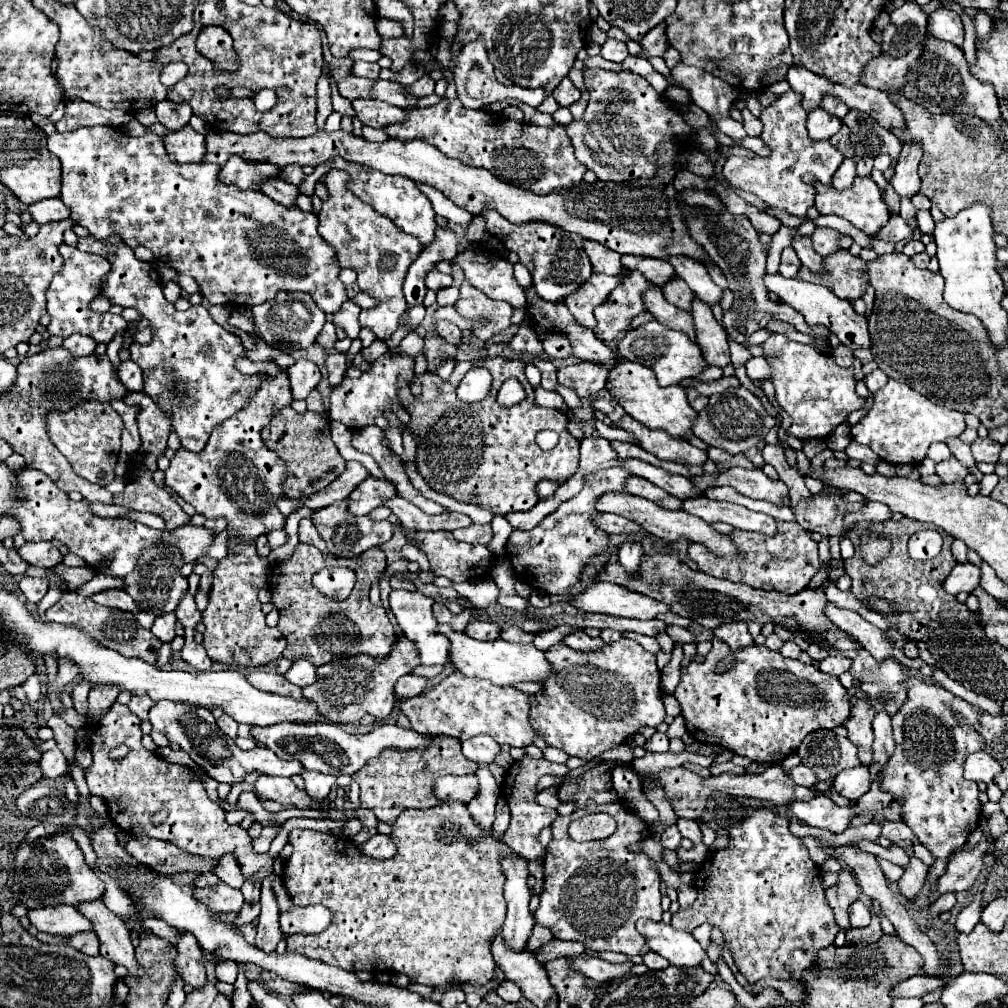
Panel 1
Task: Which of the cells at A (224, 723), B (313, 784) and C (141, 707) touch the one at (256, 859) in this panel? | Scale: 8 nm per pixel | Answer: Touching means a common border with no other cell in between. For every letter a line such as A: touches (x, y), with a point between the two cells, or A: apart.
A: apart
B: apart
C: touches (133, 713)

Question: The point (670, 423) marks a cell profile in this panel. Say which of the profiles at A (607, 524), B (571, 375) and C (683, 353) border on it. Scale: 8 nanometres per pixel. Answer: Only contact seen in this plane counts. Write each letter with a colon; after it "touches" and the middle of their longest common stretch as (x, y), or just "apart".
A: apart
B: touches (607, 377)
C: touches (651, 370)

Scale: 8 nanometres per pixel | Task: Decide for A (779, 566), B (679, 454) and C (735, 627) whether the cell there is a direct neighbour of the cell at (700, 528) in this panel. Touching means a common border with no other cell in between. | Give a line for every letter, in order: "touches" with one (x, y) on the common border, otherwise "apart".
A: touches (716, 554)
B: apart
C: apart

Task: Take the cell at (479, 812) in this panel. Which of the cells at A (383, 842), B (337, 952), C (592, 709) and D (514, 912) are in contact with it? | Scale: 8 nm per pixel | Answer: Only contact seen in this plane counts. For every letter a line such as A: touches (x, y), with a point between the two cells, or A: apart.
A: apart
B: touches (477, 823)
C: apart
D: apart

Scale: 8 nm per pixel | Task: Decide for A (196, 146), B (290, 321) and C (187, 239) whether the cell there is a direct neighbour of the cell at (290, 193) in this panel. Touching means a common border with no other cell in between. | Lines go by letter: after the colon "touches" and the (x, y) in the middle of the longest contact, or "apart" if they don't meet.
A: apart
B: apart
C: touches (275, 200)

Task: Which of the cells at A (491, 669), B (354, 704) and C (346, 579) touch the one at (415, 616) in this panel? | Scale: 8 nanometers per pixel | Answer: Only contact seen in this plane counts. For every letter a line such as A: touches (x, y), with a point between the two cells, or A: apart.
A: touches (447, 640)
B: touches (412, 643)
C: apart

